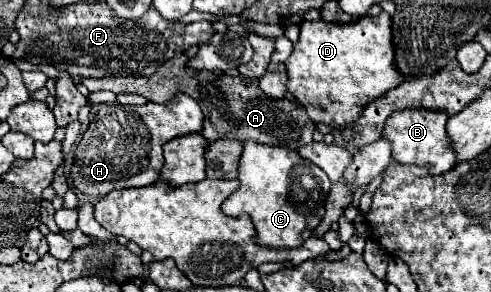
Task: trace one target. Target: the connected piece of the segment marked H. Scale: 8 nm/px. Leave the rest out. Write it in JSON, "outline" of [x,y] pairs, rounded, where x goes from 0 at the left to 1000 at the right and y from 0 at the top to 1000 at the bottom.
{"outline":[[[358,322],[338,356],[212,356],[200,377],[183,438],[171,452],[163,493],[155,500],[143,610],[163,658],[183,671],[212,671],[244,644],[281,644],[314,630],[322,610],[310,610],[310,589],[326,589],[334,562],[330,493],[358,466],[411,452],[411,438],[415,390],[399,342],[383,336],[379,322]]]}

